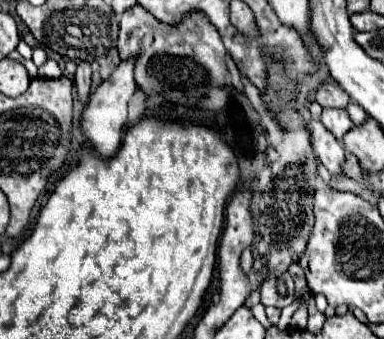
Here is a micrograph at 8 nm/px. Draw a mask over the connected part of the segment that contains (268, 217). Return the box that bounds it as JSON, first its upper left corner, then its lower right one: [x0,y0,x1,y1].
[259,68,317,308]

